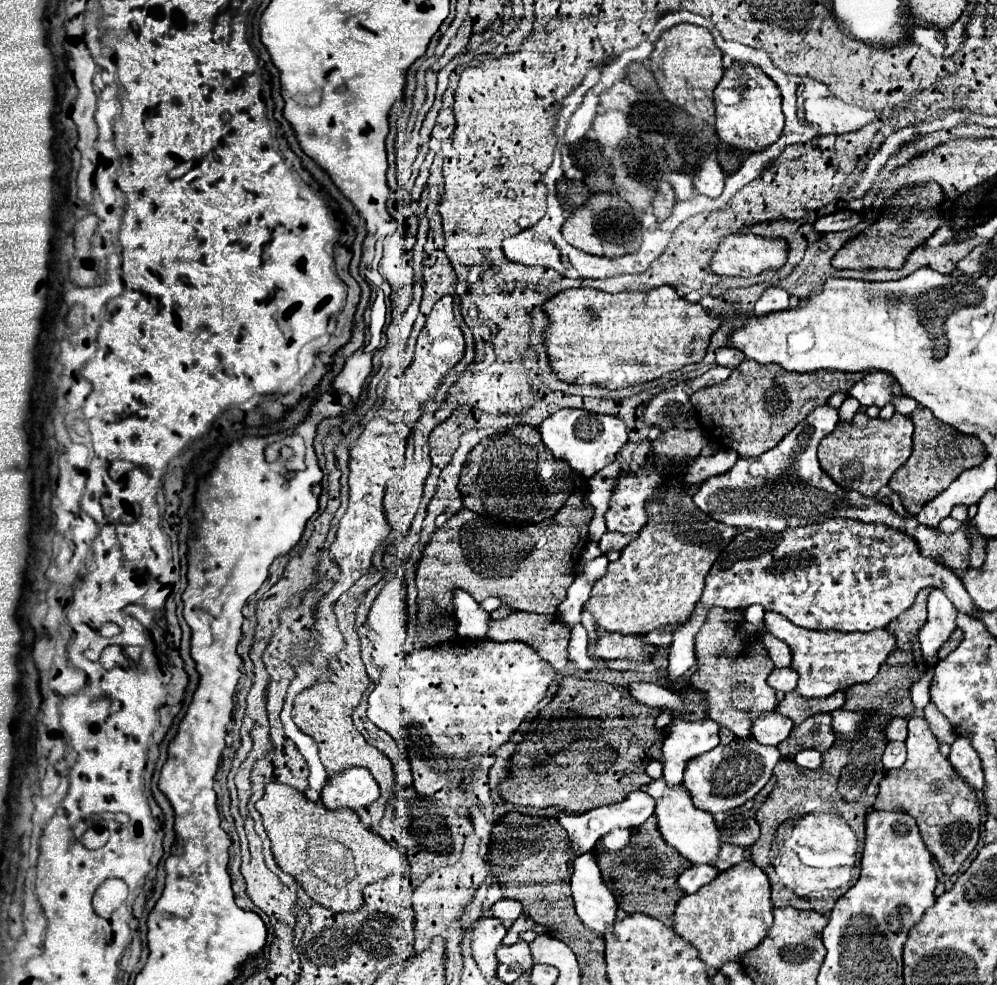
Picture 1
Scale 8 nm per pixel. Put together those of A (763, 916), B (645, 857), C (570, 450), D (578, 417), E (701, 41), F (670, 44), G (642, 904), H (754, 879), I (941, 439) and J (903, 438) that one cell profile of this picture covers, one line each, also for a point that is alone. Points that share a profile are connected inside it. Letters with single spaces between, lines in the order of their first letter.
A H
B G
C D
E F
I
J

